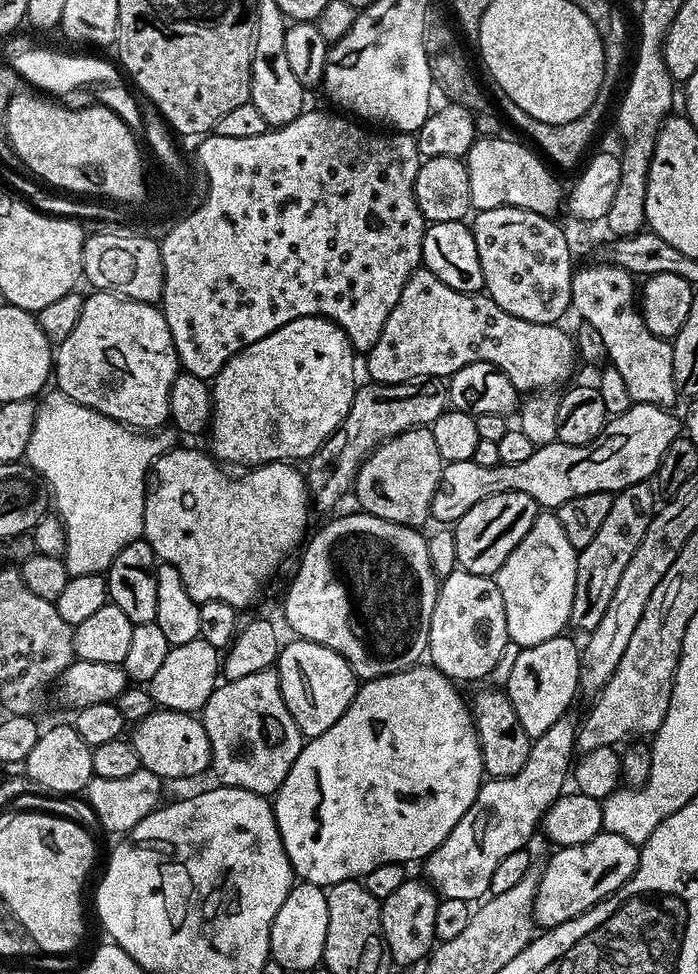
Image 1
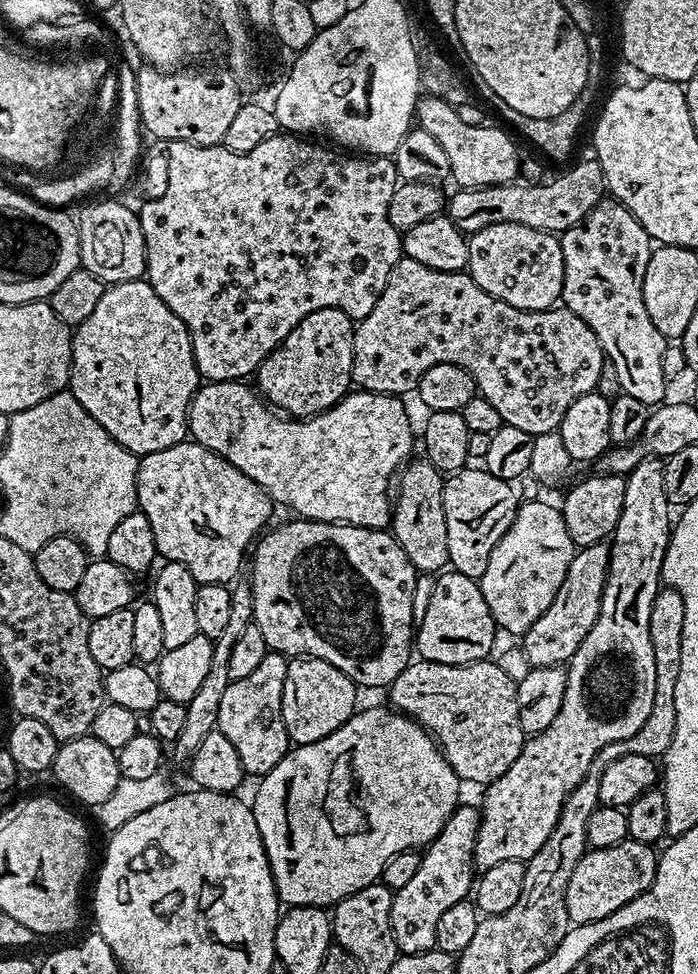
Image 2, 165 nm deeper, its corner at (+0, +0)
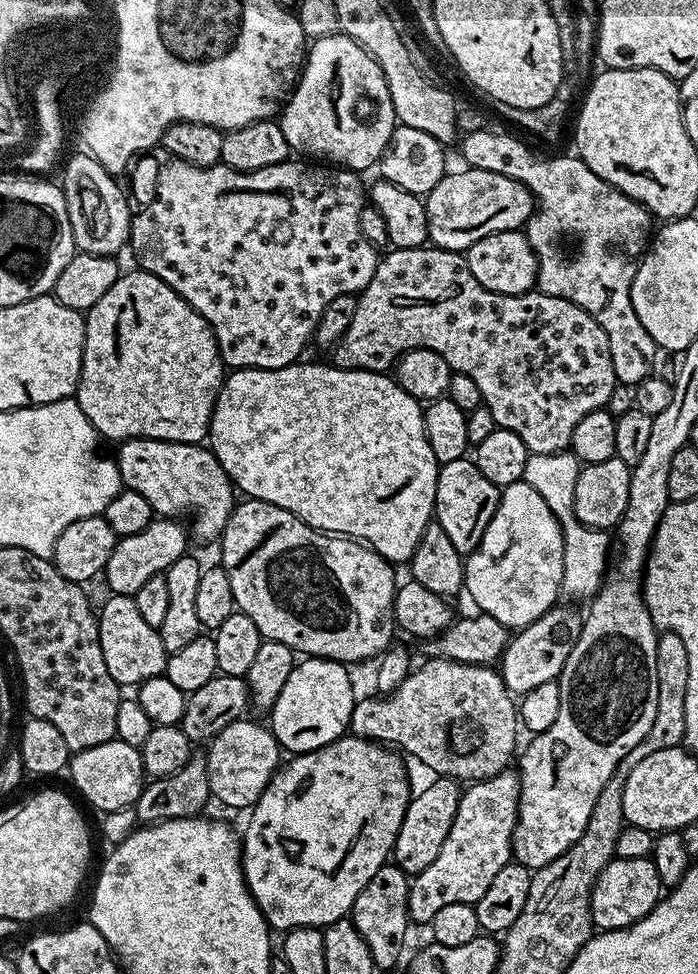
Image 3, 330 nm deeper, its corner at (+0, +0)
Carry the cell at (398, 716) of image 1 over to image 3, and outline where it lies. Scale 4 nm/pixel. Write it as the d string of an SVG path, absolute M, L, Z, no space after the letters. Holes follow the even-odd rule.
M345 734L333 744L323 744L313 752L301 752L293 755L292 760L283 765L273 774L272 780L266 786L264 793L256 800L251 809L252 817L248 820L248 829L242 832L242 859L244 862L244 881L256 904L262 910L264 919L267 920L269 929L287 930L289 928L318 928L325 929L335 920L345 919L351 913L354 898L378 874L378 870L389 863L392 855L392 847L396 841L398 830L402 826L402 818L408 809L410 791L408 792L408 772L404 769L405 757L399 751L385 746L375 740L365 740L363 736Z

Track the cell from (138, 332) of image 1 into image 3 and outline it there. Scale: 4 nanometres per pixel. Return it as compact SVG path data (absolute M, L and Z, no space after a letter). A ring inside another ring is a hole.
M125 271L86 313L84 364L74 398L105 441L129 438L199 444L208 435L216 396L226 375L210 325L152 272Z

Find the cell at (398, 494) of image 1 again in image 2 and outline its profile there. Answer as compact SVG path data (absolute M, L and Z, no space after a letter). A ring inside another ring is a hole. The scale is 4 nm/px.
M413 459L399 473L400 493L397 496L395 493L394 496L394 511L390 516L390 531L402 546L402 550L406 550L406 558L410 558L417 573L436 574L449 567L446 514L444 513L445 477L428 459L419 459Z

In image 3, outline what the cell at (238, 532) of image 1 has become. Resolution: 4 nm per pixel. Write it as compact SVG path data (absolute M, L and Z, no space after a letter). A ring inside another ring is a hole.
M129 438L119 445L114 459L120 468L123 487L142 494L146 502L160 514L196 512L196 532L204 540L215 541L232 516L234 485L222 470L211 447L165 440Z

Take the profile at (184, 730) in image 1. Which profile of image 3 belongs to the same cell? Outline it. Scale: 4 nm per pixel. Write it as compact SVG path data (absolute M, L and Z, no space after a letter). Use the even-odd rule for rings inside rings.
M248 719L235 720L223 728L206 748L209 793L228 808L251 809L282 764L282 745L272 735L271 727L263 728Z

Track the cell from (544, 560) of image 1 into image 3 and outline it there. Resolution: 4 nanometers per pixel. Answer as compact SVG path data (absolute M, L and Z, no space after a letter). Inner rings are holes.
M524 479L508 484L482 542L464 560L463 591L483 615L498 618L509 630L525 628L549 612L562 596L563 553L560 523L546 506L546 498Z

